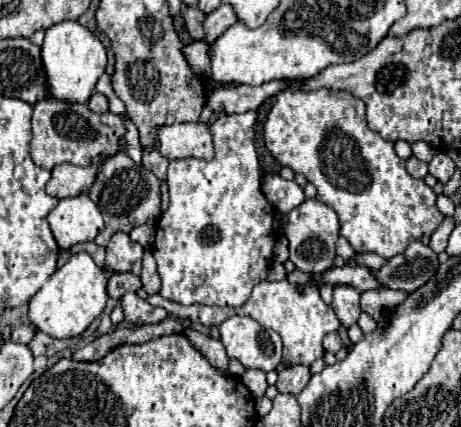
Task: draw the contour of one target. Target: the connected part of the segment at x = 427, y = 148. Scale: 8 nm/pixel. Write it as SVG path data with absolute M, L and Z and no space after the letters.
M414 142L412 144L412 154L422 162L430 162L432 156L434 156L434 148L426 142Z

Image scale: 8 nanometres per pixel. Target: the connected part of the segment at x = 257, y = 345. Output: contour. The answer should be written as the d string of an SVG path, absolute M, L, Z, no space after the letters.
M232 316L224 320L218 330L228 356L242 362L244 368L270 372L280 364L280 336L274 330L264 330L250 316Z

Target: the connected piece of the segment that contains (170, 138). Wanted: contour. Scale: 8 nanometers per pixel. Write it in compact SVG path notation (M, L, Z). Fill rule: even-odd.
M188 122L188 124L162 126L158 130L158 150L168 160L180 160L180 158L212 160L214 148L208 124Z

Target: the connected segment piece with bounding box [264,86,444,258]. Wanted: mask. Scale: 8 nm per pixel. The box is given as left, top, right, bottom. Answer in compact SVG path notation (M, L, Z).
M300 86L286 88L276 96L276 104L266 118L264 140L270 154L282 166L302 172L306 180L316 186L316 198L334 208L340 220L340 236L346 238L356 252L374 252L392 258L420 236L430 236L444 220L444 214L436 208L434 190L428 188L424 180L416 180L406 172L406 164L396 156L394 144L368 128L366 104L348 92L328 88L306 92Z

